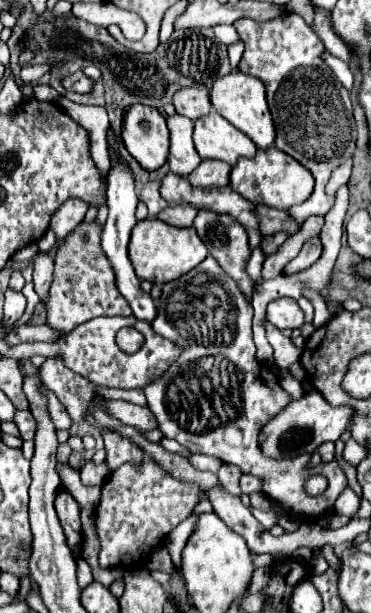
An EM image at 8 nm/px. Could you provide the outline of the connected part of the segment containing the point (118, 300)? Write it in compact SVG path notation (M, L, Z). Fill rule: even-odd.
M80 223L66 239L58 245L54 257L54 281L50 287L50 297L46 301L48 325L64 333L72 331L84 321L100 315L132 315L128 301L120 297L114 283L114 271L104 257L100 247L102 227L98 223Z

